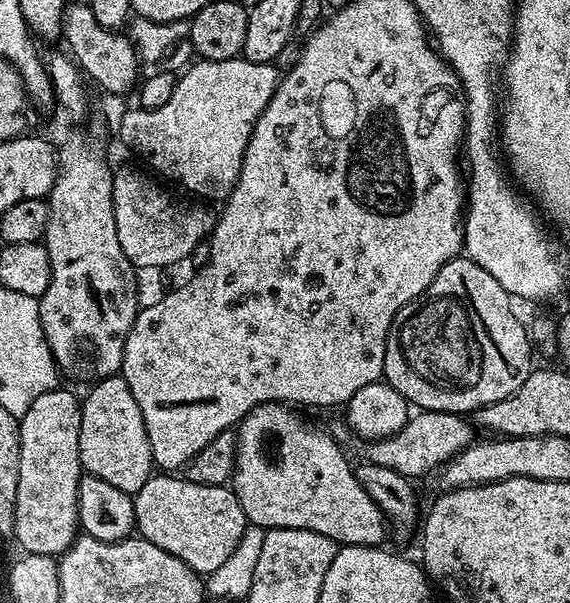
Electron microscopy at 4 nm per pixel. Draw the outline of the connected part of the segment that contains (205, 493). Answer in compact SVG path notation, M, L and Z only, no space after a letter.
M184 475L149 477L134 494L134 515L139 536L182 559L186 567L201 575L218 571L230 559L234 547L238 547L238 539L242 539L250 524L231 488L194 483Z

